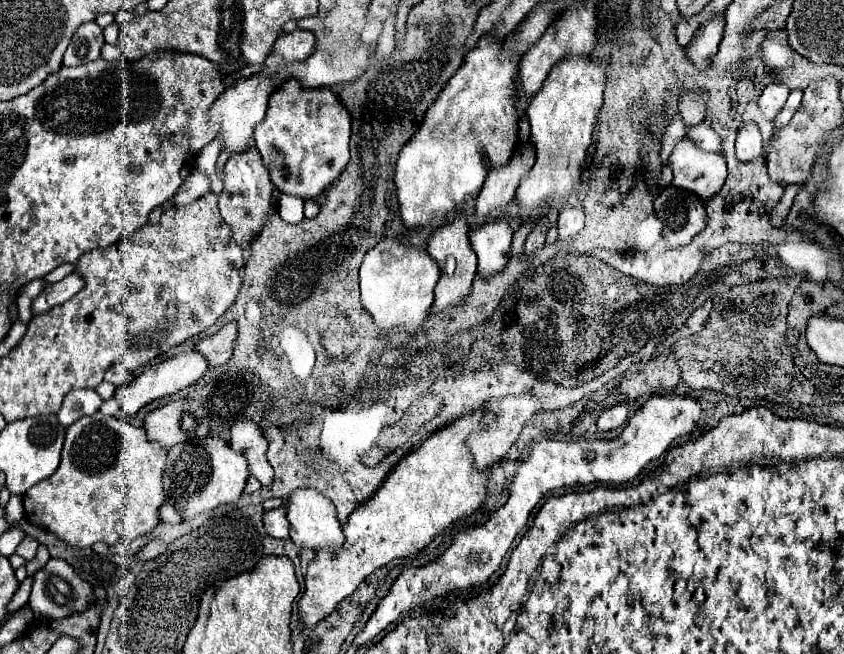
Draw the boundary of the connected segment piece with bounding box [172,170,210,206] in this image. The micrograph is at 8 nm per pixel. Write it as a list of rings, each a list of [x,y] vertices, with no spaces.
[[[194,170],[194,172],[182,182],[182,186],[178,188],[178,192],[176,192],[176,196],[172,198],[172,202],[174,202],[176,206],[186,206],[186,204],[190,204],[192,200],[204,196],[204,192],[210,192],[208,176],[206,176],[204,172],[200,172],[200,170]]]

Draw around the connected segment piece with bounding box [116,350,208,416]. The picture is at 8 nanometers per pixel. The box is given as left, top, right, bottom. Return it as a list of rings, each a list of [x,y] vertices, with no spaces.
[[[188,350],[188,352],[180,352],[180,354],[172,356],[172,358],[166,358],[164,362],[158,362],[158,364],[146,368],[130,384],[120,386],[116,390],[116,396],[120,398],[120,408],[124,410],[124,414],[134,416],[148,402],[158,400],[158,398],[164,398],[164,396],[170,396],[170,394],[174,394],[174,392],[178,392],[178,390],[194,384],[206,370],[208,370],[208,360],[198,350]]]

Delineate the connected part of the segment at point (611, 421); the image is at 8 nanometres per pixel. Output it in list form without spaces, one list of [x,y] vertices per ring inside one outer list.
[[[620,402],[620,404],[616,404],[616,406],[606,408],[606,410],[598,416],[596,426],[598,426],[598,430],[614,430],[614,428],[622,426],[622,424],[628,420],[628,416],[630,416],[628,406],[626,406],[624,402]]]

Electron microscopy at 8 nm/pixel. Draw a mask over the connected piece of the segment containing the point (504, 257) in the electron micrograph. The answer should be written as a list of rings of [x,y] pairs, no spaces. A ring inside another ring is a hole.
[[[502,216],[500,220],[488,222],[482,228],[478,228],[470,236],[470,244],[478,256],[478,274],[484,278],[490,278],[506,266],[510,258],[510,242],[512,242],[512,230],[508,226],[508,218]]]

